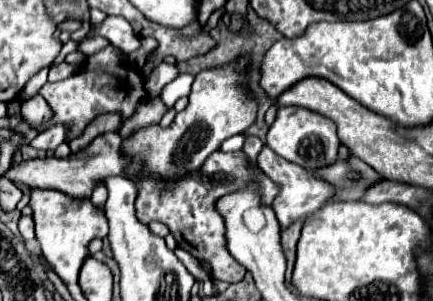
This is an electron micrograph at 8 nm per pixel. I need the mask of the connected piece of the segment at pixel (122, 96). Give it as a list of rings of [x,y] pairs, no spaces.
[[[108,45],[106,49],[88,57],[86,65],[80,69],[80,75],[72,75],[58,83],[46,83],[40,89],[40,95],[52,107],[54,117],[50,123],[40,127],[38,131],[50,127],[52,123],[66,123],[70,127],[70,137],[68,137],[68,141],[70,141],[70,139],[78,137],[84,131],[84,127],[100,113],[120,111],[124,119],[130,117],[134,113],[136,103],[146,97],[146,91],[144,91],[142,75],[132,65],[128,65],[126,61],[120,59],[114,45]]]

